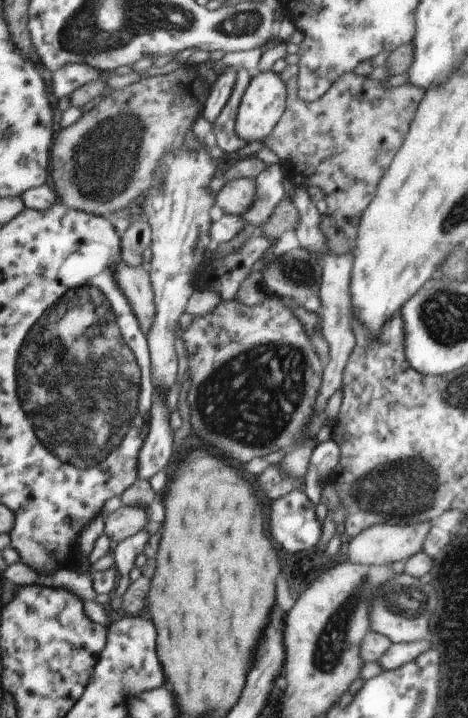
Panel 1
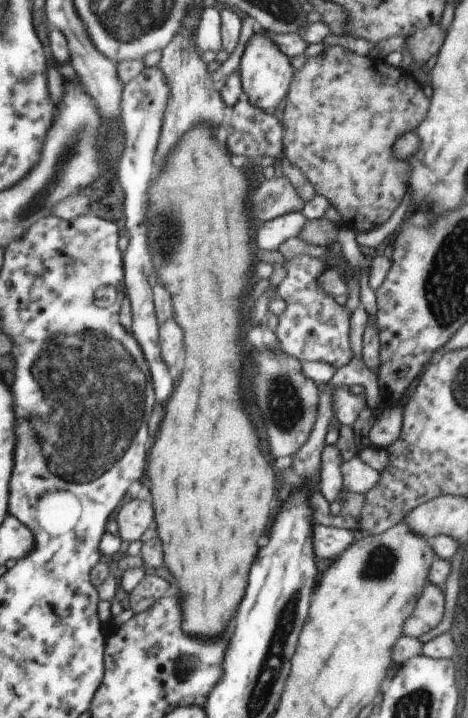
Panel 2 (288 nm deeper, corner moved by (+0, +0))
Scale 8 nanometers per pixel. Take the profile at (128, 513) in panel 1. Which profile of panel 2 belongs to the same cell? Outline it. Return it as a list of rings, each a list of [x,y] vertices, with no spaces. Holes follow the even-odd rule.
[[[135,498],[119,508],[115,522],[119,528],[119,540],[127,540],[131,544],[131,542],[139,540],[139,536],[153,522],[153,510],[147,502]]]

